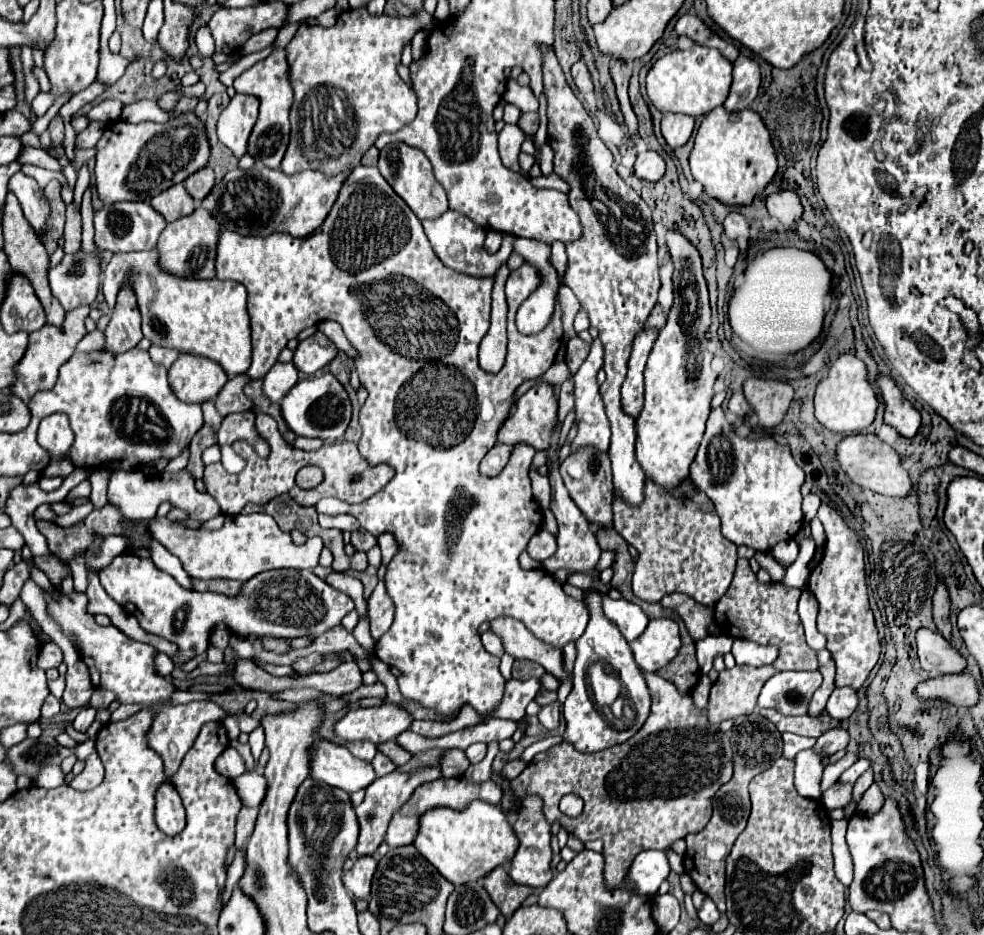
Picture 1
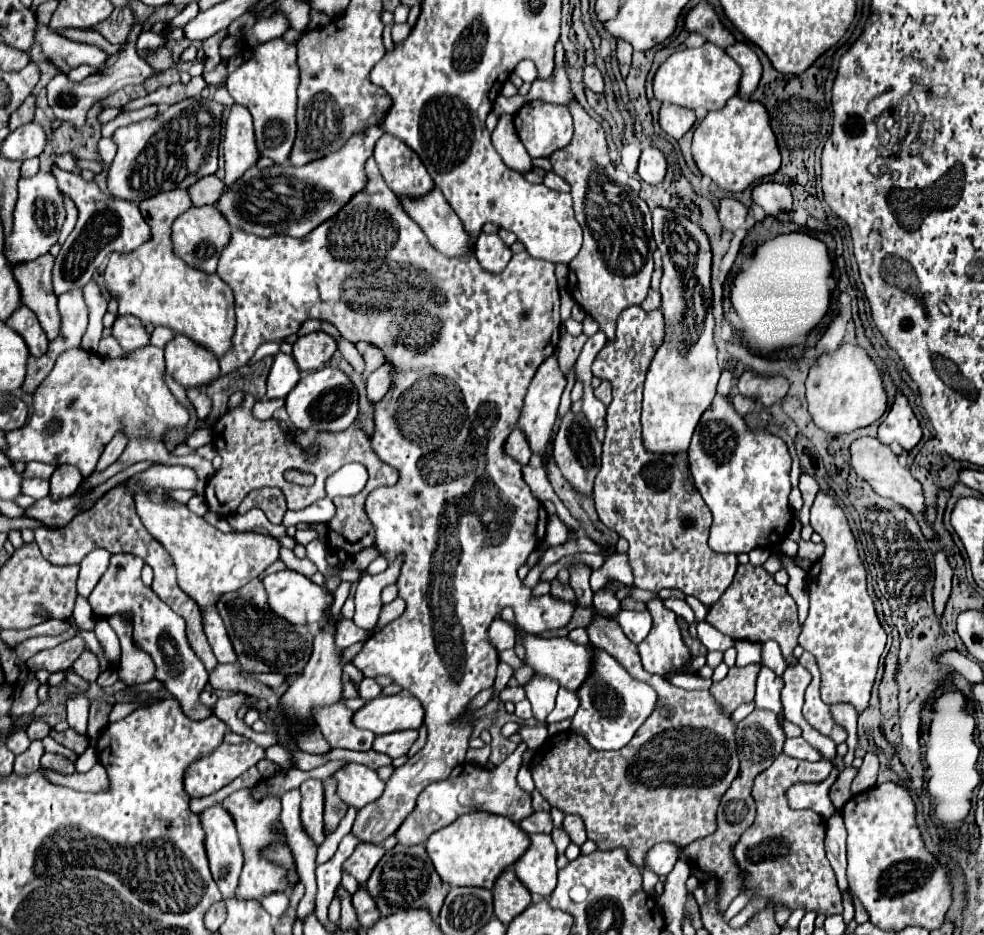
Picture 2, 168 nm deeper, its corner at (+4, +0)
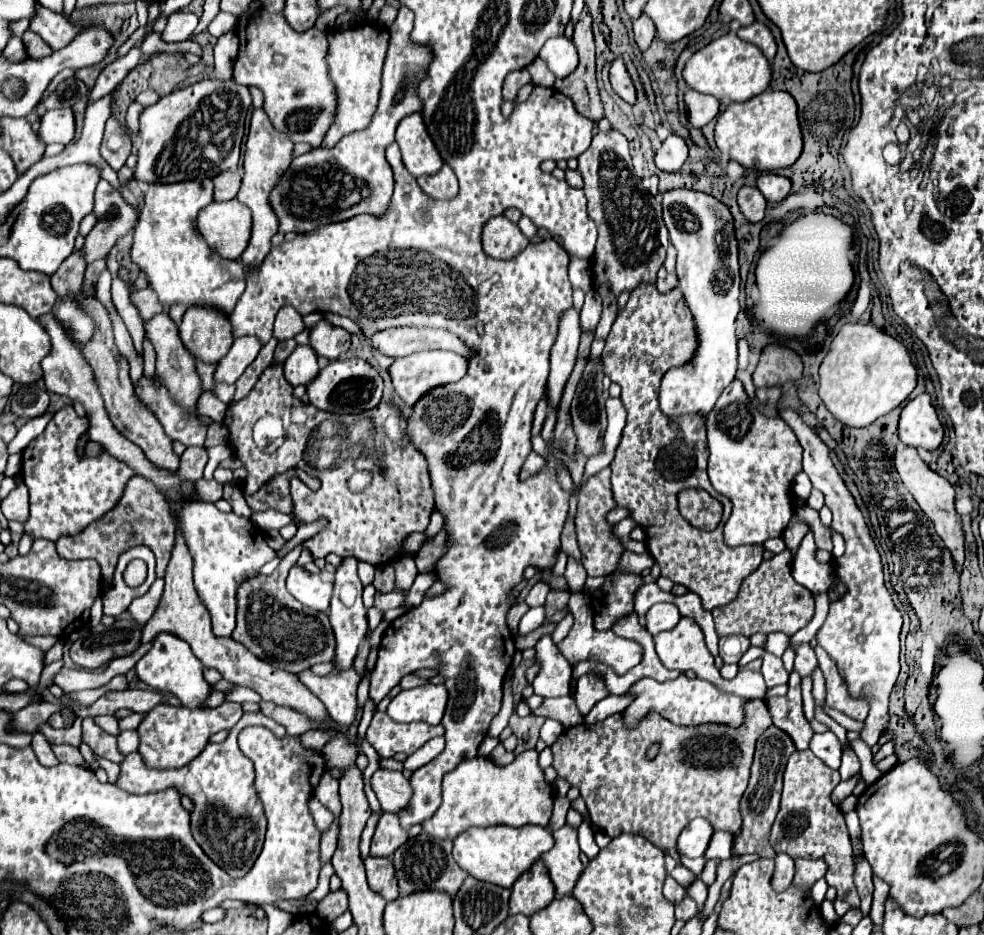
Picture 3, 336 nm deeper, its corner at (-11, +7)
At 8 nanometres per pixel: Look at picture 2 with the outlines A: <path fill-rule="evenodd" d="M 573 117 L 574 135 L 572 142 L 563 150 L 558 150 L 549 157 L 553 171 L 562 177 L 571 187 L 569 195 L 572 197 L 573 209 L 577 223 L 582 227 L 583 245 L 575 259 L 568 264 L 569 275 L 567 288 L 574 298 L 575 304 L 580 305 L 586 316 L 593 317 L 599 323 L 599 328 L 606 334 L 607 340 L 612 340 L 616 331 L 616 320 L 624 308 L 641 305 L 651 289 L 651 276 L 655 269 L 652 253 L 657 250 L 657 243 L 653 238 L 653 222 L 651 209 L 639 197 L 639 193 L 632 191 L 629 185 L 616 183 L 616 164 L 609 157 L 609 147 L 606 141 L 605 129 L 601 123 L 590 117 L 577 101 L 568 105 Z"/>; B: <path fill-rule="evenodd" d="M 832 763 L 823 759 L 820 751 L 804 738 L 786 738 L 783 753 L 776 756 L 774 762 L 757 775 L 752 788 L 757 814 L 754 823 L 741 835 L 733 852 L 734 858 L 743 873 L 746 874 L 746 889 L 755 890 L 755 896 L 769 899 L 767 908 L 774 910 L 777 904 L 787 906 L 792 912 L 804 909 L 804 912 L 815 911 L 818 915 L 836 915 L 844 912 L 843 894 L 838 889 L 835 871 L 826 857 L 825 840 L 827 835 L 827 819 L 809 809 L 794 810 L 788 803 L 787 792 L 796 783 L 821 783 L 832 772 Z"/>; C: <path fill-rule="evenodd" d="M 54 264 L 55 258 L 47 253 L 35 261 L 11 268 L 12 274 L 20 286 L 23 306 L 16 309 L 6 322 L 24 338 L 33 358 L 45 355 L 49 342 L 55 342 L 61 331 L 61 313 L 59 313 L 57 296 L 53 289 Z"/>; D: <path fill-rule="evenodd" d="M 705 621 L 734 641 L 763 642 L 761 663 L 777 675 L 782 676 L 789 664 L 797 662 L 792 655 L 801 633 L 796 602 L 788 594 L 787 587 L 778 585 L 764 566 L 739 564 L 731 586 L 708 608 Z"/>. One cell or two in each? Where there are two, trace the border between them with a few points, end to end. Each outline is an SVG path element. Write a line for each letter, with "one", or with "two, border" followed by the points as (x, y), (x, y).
A: one
B: two, border (783, 753), (785, 752), (789, 756), (809, 761), (820, 760), (822, 757)
C: two, border (23, 306), (25, 305), (35, 315), (49, 341)
D: two, border (763, 642), (768, 639), (773, 640), (788, 664)

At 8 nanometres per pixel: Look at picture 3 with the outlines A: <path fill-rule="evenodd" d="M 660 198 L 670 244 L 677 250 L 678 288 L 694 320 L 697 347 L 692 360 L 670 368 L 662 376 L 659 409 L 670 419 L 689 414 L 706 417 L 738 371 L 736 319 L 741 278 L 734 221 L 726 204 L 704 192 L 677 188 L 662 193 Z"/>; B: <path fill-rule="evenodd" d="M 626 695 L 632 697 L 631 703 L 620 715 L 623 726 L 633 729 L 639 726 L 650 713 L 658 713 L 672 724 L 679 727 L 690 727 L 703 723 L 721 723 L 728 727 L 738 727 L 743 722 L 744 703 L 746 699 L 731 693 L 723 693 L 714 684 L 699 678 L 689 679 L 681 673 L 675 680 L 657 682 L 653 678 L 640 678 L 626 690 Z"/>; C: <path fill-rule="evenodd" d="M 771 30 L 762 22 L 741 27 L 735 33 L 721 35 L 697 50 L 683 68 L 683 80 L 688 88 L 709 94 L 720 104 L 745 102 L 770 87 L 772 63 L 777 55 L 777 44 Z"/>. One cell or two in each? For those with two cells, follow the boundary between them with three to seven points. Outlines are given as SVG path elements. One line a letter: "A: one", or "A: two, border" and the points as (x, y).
A: one
B: one
C: two, border (736, 33), (739, 38), (749, 41), (757, 47), (771, 63)

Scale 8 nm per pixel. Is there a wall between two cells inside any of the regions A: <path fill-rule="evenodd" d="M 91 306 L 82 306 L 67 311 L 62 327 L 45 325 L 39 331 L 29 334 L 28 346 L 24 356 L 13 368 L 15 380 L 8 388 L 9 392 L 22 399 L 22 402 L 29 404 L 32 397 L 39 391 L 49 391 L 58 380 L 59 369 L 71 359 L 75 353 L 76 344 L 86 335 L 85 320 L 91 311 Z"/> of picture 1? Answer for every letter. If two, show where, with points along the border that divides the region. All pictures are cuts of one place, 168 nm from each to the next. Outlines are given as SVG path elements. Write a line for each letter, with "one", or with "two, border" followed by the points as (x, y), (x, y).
A: one

